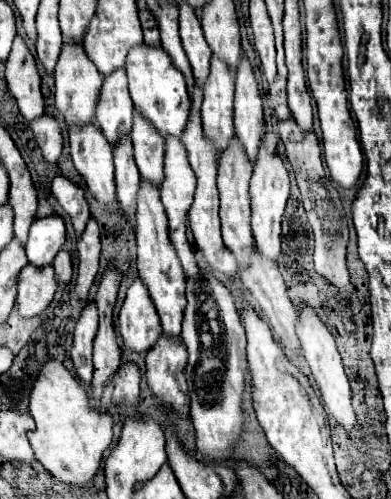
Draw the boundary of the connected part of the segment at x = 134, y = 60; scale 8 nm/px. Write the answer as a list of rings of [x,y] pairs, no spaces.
[[[146,43],[136,45],[130,49],[130,55],[126,57],[126,73],[128,73],[128,85],[130,85],[130,95],[134,101],[134,107],[142,113],[144,119],[148,119],[162,137],[176,135],[180,137],[190,101],[188,101],[188,91],[186,91],[186,81],[178,69],[174,69],[172,61],[166,57],[166,51],[162,47],[150,47]]]

